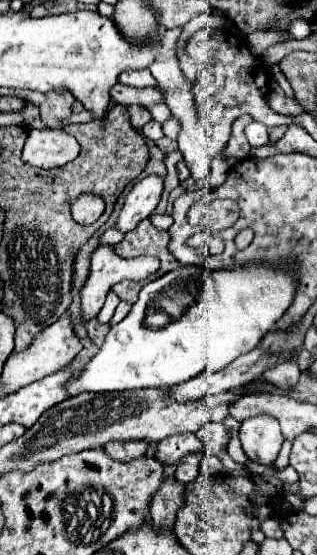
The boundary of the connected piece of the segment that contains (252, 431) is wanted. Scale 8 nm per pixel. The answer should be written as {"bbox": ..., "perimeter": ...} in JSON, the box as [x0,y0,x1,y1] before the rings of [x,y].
{"bbox":[240,417,282,465],"perimeter":[[[252,417],[240,427],[240,443],[250,461],[262,465],[274,465],[282,447],[282,433],[274,417]]]}

